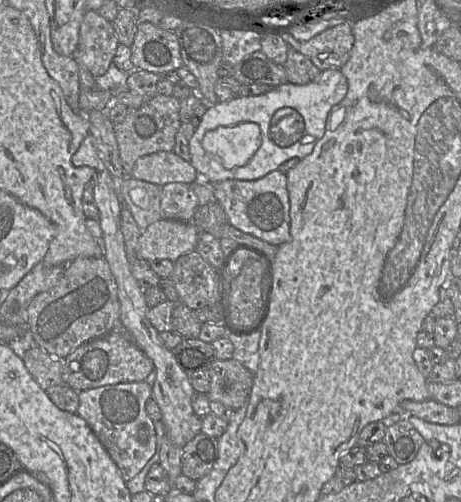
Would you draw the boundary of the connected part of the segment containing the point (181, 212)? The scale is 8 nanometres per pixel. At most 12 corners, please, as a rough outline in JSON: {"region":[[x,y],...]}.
{"region":[[191,184],[161,187],[163,219],[192,222],[198,198]]}

